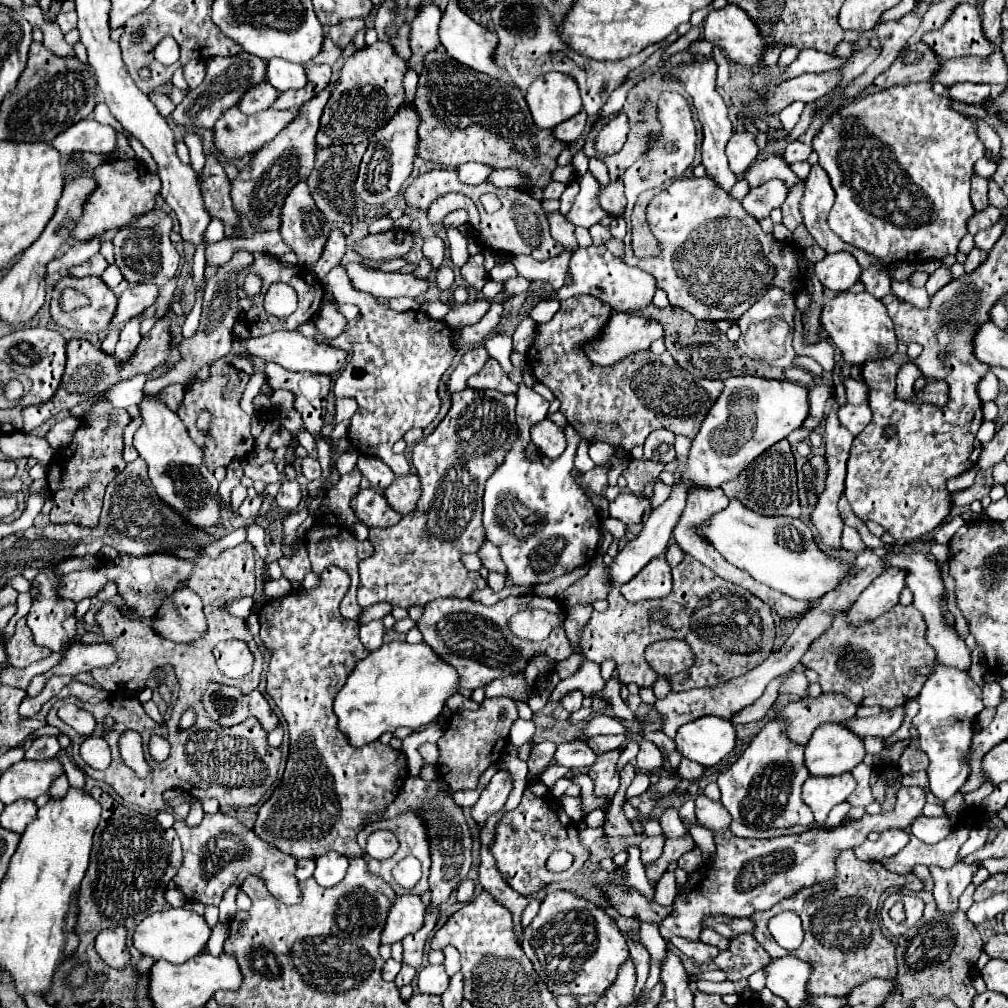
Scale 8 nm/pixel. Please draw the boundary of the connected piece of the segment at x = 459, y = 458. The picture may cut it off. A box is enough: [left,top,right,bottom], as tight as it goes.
[358,390,518,608]

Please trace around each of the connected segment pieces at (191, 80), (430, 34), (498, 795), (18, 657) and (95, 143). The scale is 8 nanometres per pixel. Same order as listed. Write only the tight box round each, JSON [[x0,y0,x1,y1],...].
[[184,60,206,88],[410,4,442,56],[470,770,512,828],[4,618,50,668],[52,118,116,158]]

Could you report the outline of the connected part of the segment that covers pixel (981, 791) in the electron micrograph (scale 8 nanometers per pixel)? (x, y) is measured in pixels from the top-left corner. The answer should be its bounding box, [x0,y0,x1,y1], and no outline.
[964,782,994,806]

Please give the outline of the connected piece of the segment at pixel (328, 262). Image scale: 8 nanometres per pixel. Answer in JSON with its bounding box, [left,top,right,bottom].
[312,230,348,280]

